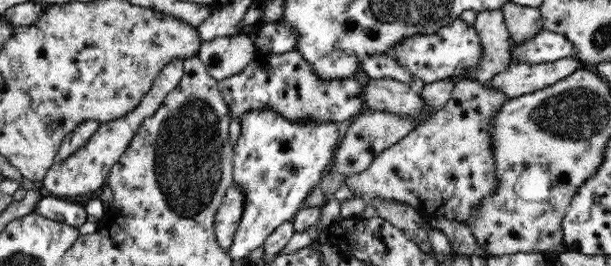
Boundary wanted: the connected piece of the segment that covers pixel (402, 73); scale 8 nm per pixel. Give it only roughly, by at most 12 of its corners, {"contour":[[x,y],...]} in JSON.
{"contour":[[392,55],[360,61],[362,77],[395,79],[419,90],[424,83]]}

